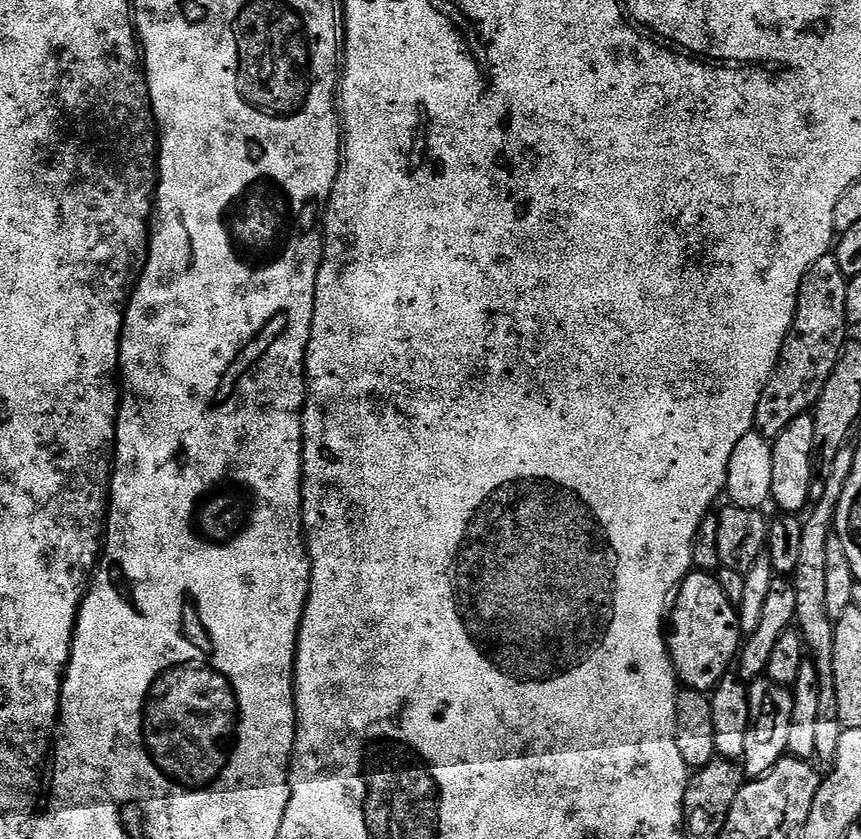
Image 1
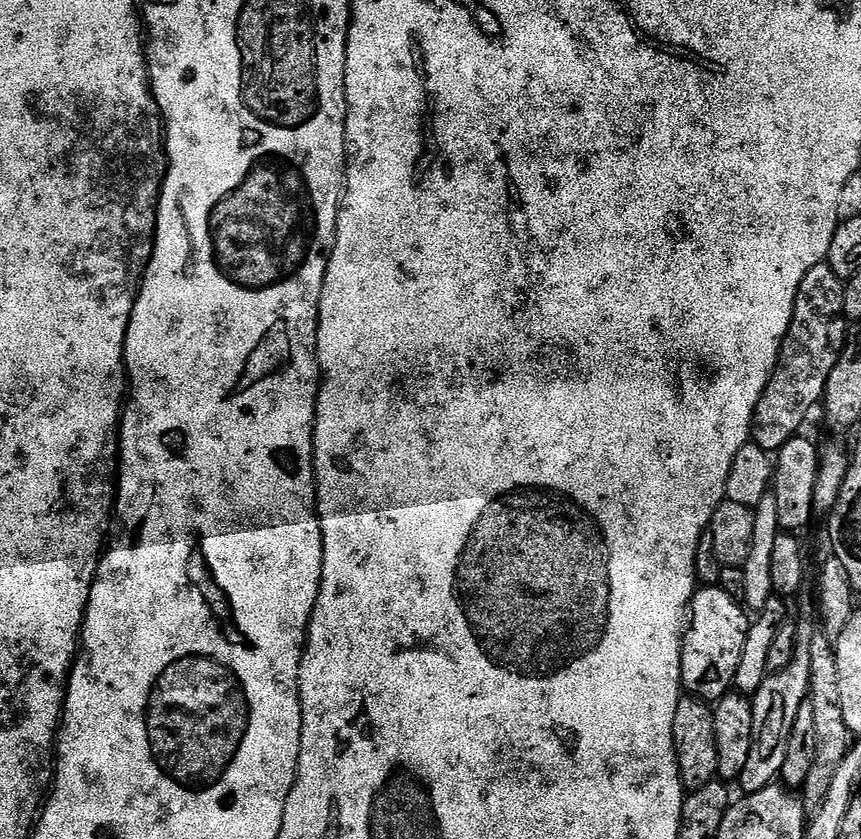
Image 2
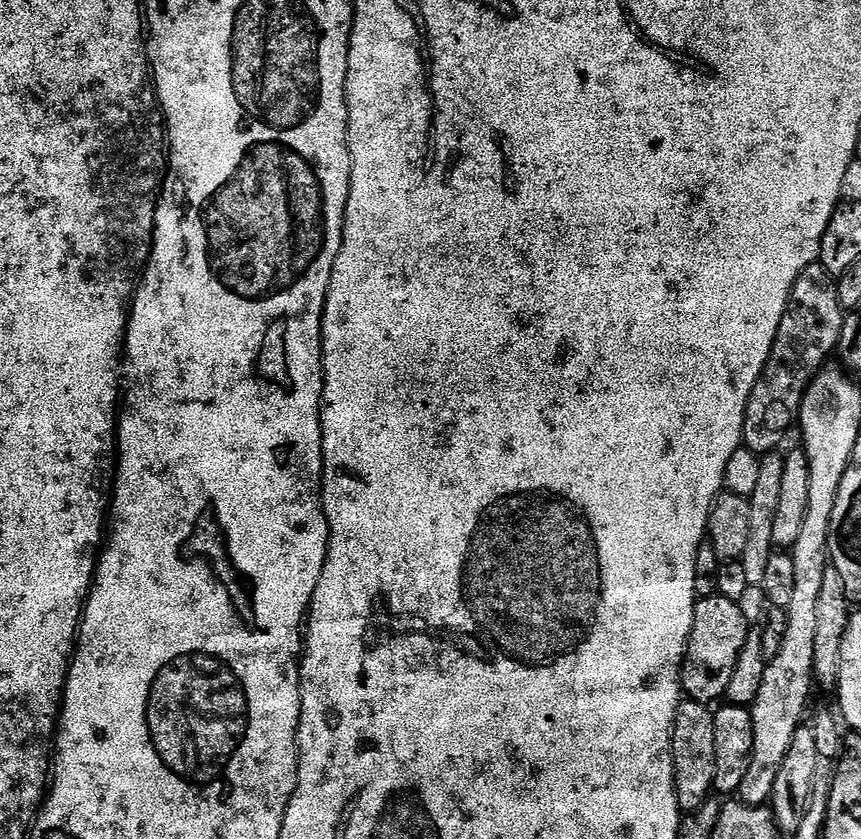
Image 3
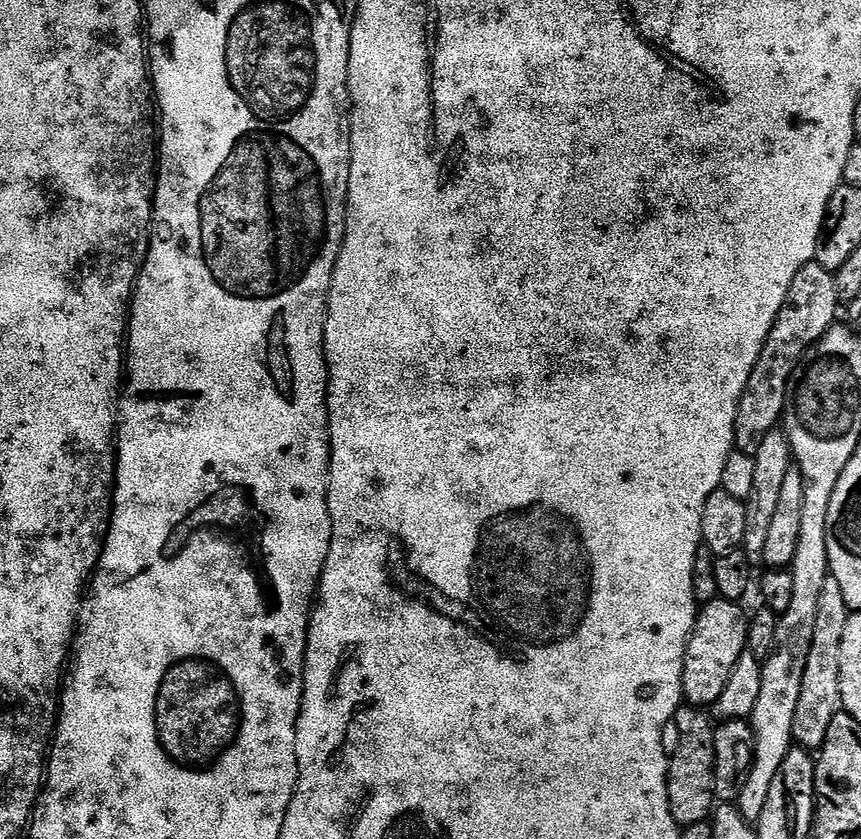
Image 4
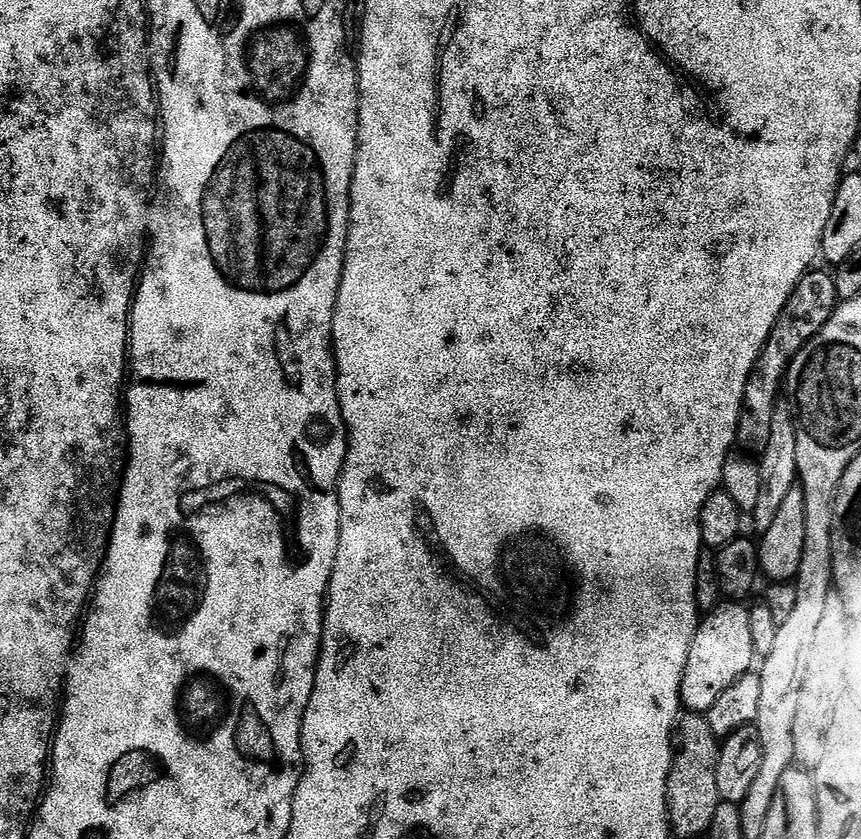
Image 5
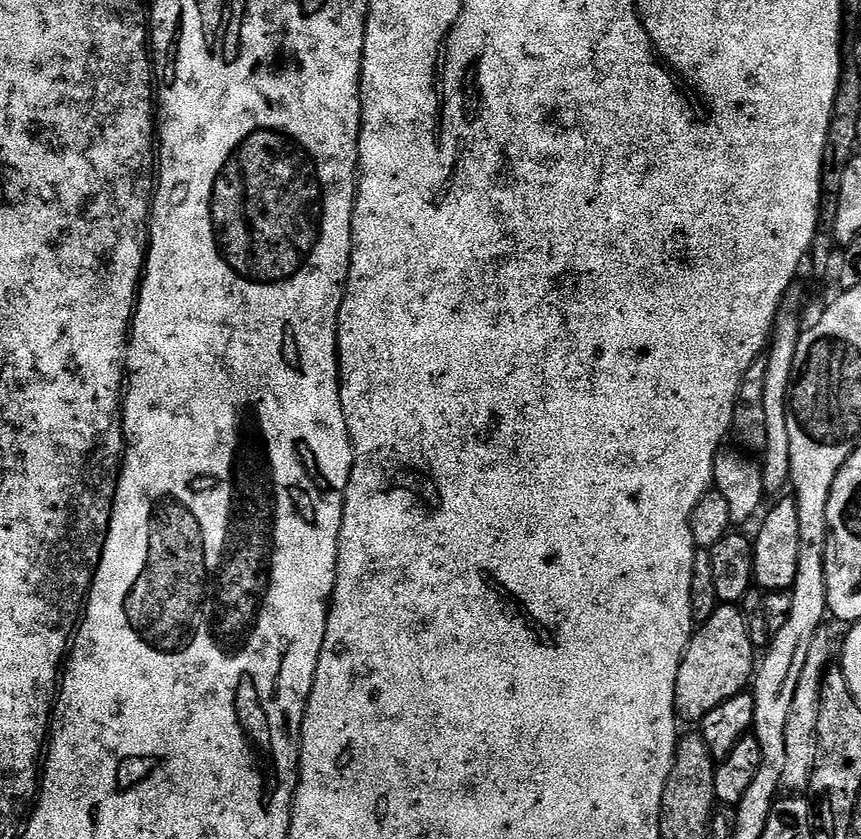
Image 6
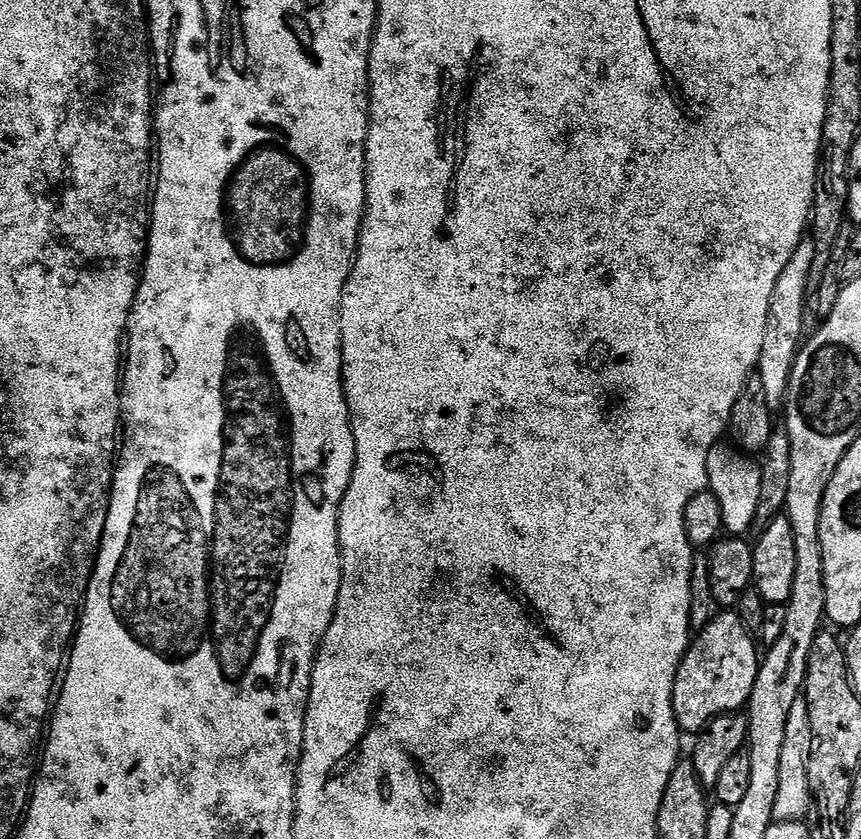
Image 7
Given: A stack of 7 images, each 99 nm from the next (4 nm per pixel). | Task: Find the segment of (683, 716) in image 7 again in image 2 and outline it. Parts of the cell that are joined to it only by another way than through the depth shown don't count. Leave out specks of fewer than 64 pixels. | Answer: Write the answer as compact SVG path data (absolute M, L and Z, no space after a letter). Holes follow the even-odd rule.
M719 586L697 587L692 595L690 619L680 645L680 683L685 693L695 696L697 700L715 702L733 691L742 646L746 646L750 623L747 614L741 601L726 594Z

